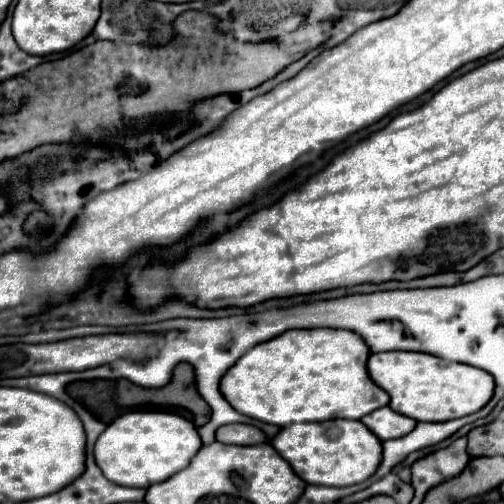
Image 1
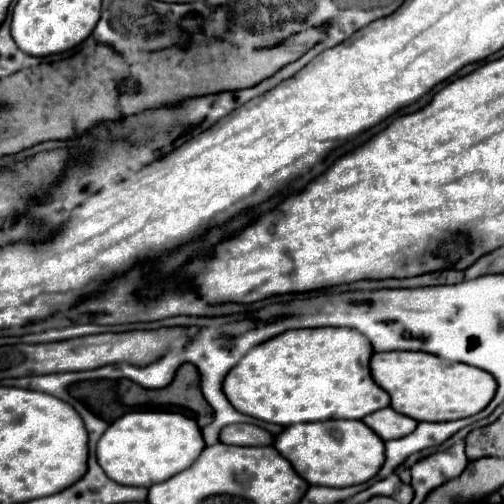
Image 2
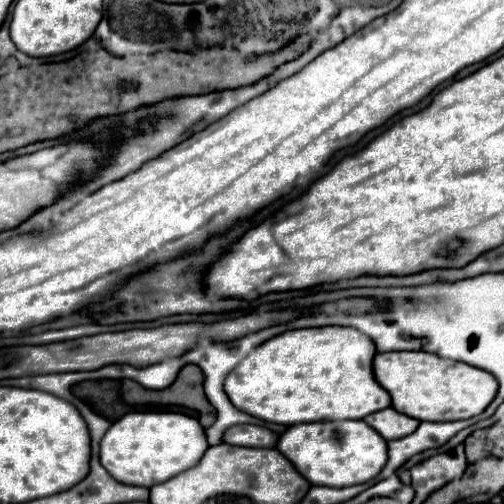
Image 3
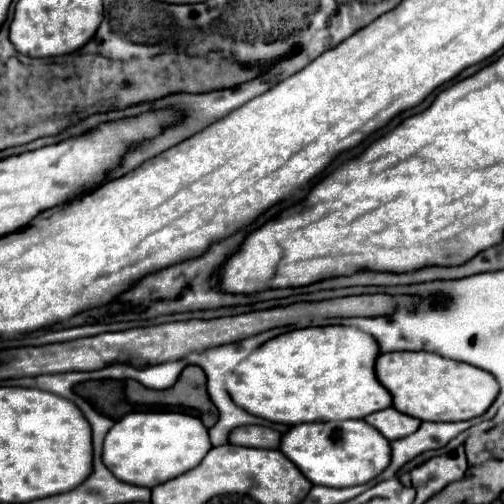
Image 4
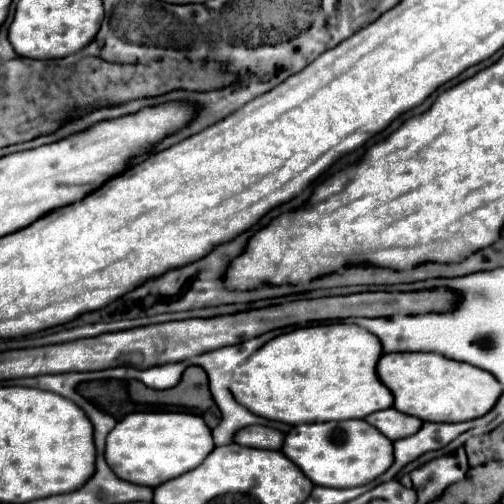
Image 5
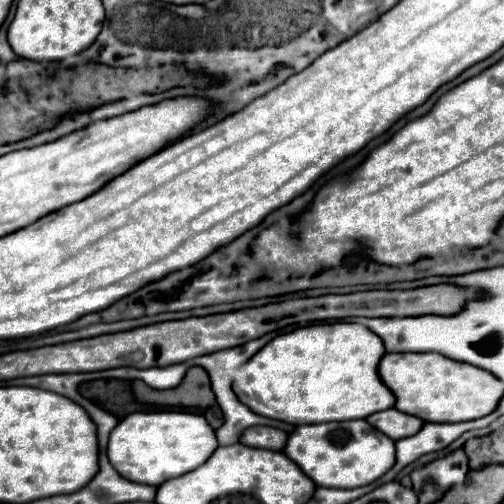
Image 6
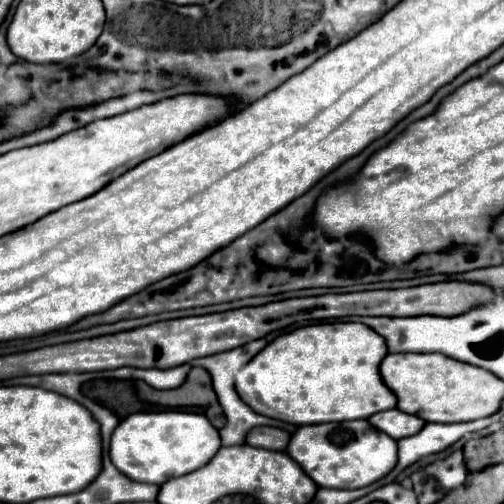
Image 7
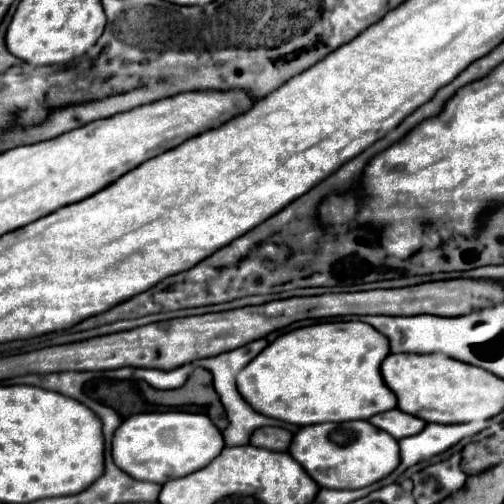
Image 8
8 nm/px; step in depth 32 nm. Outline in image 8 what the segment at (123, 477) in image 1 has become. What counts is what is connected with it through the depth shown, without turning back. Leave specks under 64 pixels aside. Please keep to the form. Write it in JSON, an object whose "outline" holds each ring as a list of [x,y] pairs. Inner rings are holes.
{"outline":[[[142,412],[128,416],[112,438],[112,460],[128,476],[164,484],[210,464],[224,448],[220,430],[206,414],[190,412]]]}

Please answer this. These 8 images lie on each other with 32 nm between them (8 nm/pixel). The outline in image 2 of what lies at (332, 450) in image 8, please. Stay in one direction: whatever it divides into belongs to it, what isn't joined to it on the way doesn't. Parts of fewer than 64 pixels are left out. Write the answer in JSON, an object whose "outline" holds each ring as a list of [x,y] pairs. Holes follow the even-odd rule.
{"outline":[[[360,420],[292,424],[276,436],[274,448],[292,464],[298,476],[308,480],[308,484],[324,484],[334,488],[368,482],[384,462],[384,442]]]}

